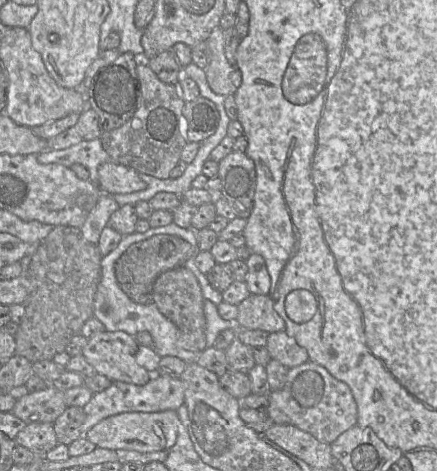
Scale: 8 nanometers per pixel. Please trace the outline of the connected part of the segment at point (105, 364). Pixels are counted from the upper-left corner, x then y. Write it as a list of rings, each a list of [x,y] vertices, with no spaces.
[[[103,331],[87,338],[82,356],[94,368],[96,373],[106,376],[111,381],[121,381],[135,385],[144,385],[152,377],[144,367],[136,361],[138,343],[135,336],[123,331]]]

